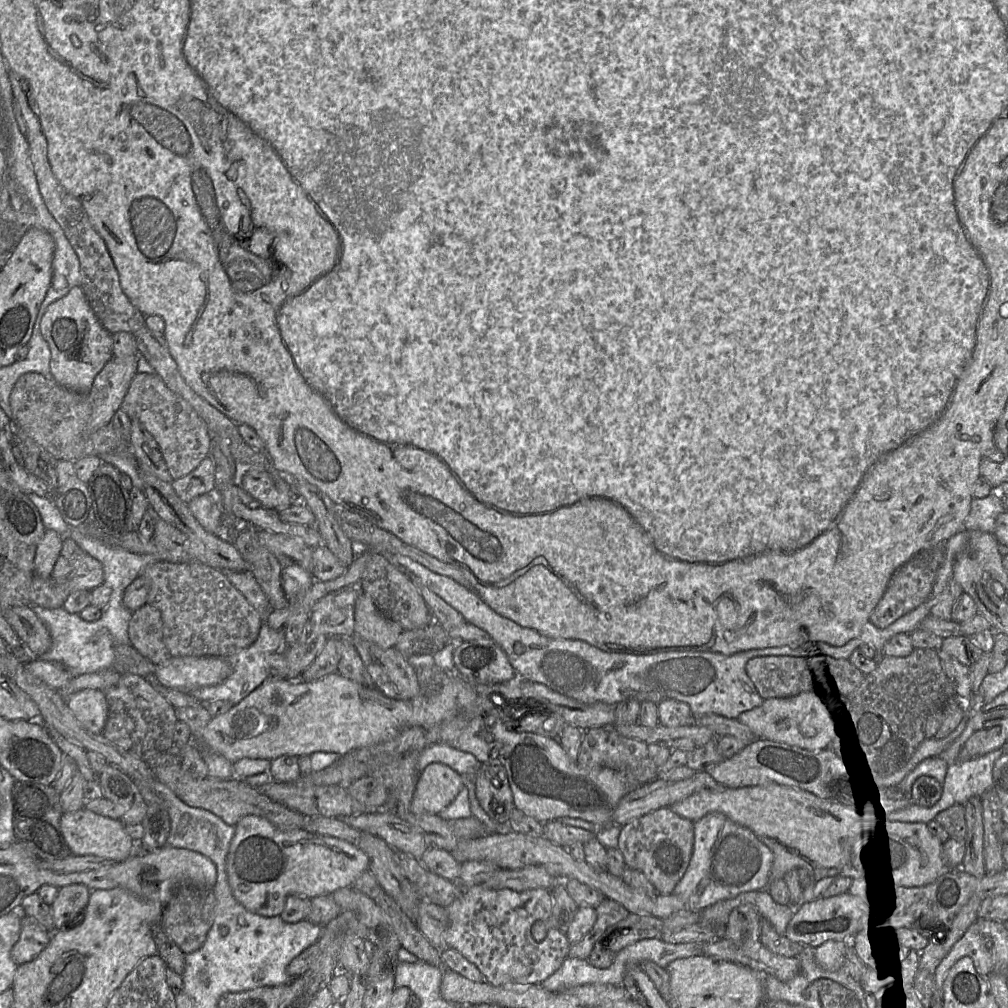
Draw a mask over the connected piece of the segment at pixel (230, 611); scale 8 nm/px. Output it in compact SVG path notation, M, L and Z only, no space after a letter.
M158 561L147 565L140 576L145 577L150 583L146 603L161 613L163 641L171 657L226 656L249 647L257 640L263 625L259 612L222 571L199 562Z

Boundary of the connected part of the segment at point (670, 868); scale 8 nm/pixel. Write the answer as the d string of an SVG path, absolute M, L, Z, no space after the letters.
M665 807L622 825L617 849L623 855L627 867L643 873L656 892L668 895L684 876L691 860L693 846L694 822Z

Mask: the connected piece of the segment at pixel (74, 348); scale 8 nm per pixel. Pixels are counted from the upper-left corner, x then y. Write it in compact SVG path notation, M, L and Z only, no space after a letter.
M80 286L73 287L67 295L49 305L40 330L50 348L50 370L54 380L68 389L89 393L97 374L113 358L113 341Z

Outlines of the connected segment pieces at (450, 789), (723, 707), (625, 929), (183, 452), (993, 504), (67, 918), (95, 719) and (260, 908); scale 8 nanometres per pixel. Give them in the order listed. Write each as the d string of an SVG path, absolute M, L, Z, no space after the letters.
M431 763L418 776L410 812L438 815L455 799L464 785L463 777L451 767Z
M397 555L399 563L408 571L420 577L425 585L457 610L466 622L485 630L507 654L517 677L543 684L551 690L584 704L597 702L616 705L628 699L656 704L665 699L686 703L693 719L707 713L737 719L746 711L760 706L764 699L759 695L746 673L746 664L757 657L788 656L802 659L846 659L863 644L872 644L883 652L886 643L900 633L912 634L920 623L931 615L938 597L927 601L900 617L890 626L879 629L867 622L862 633L844 646L825 643L789 645L764 649L752 649L732 655L708 651L666 650L649 654L605 651L591 644L575 639L558 639L541 635L538 631L522 627L501 616L490 608L476 592L459 584L454 579L436 573L413 559Z
M636 913L609 927L599 940L603 949L619 952L625 947L642 939L660 937L663 920L652 916Z
M137 373L120 409L131 420L139 421L153 436L173 480L188 475L209 456L211 438L204 420L184 399L171 391L157 374Z
M994 491L985 498L973 497L971 509L965 519L965 530L994 534L997 517L1005 511L1003 496Z
M81 884L59 888L58 894L50 905L53 922L57 929L71 929L69 923L78 915L85 914L91 890Z
M103 690L78 691L66 698L66 704L85 729L94 734L102 734L108 716L108 705Z
M254 815L243 817L234 827L235 834L226 857L228 883L234 898L246 910L260 916L280 916L289 897L312 899L352 886L357 877L368 870L369 858L365 852L343 839L303 829L283 831L267 819Z

